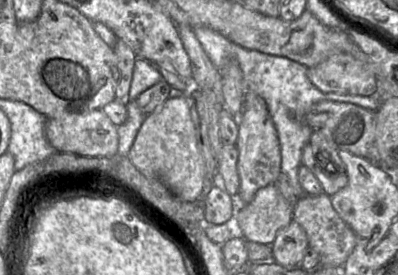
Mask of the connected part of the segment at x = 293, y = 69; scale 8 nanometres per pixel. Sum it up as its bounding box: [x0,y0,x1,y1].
[194,27,381,198]

